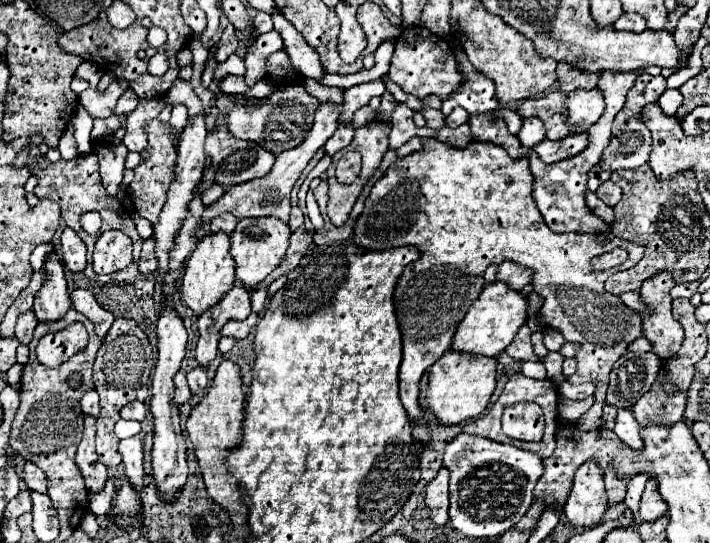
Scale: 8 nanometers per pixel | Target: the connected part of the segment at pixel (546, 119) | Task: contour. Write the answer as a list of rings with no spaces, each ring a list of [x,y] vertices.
[[[556,90],[556,92],[548,92],[542,98],[520,100],[516,114],[520,118],[530,118],[530,116],[540,118],[546,128],[546,138],[562,140],[568,134],[572,134],[572,128],[566,126],[566,118],[564,118],[564,98],[566,96],[560,90]]]

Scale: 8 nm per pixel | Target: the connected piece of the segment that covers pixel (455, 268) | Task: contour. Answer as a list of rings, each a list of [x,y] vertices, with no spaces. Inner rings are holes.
[[[436,138],[422,140],[424,150],[414,152],[406,158],[396,160],[386,174],[372,186],[370,196],[366,198],[364,212],[356,220],[352,242],[364,250],[386,250],[396,246],[416,246],[420,250],[420,258],[416,262],[410,262],[402,276],[396,282],[394,290],[394,308],[396,318],[402,334],[402,346],[404,356],[400,364],[400,400],[408,412],[408,416],[414,420],[412,436],[420,444],[430,440],[430,434],[426,426],[422,426],[422,414],[418,406],[418,384],[422,374],[446,352],[450,350],[452,336],[456,332],[456,326],[466,316],[472,302],[480,296],[480,290],[484,290],[484,270],[490,264],[500,264],[504,260],[518,262],[520,266],[526,266],[534,272],[532,276],[532,288],[536,294],[542,296],[544,304],[540,308],[540,316],[548,328],[558,330],[568,342],[580,342],[582,350],[576,354],[578,368],[572,376],[566,378],[566,382],[582,384],[582,382],[596,382],[598,390],[594,392],[596,402],[592,408],[580,416],[578,428],[588,432],[600,428],[600,416],[602,416],[602,402],[606,398],[608,388],[608,374],[612,370],[612,364],[624,354],[626,346],[642,336],[640,330],[640,316],[624,306],[618,296],[604,290],[604,282],[620,270],[628,270],[640,262],[644,256],[644,246],[620,240],[620,238],[604,238],[602,234],[588,234],[588,232],[570,232],[570,234],[556,234],[552,232],[540,210],[536,208],[536,202],[532,198],[532,184],[534,176],[530,172],[530,160],[528,158],[510,158],[508,152],[492,142],[478,142],[472,140],[466,148],[456,148],[446,142],[440,142]],[[612,248],[626,248],[628,260],[616,268],[594,272],[590,268],[590,258],[610,252]]]

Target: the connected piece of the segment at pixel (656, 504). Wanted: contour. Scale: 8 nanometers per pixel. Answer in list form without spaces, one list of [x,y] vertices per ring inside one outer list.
[[[648,480],[646,490],[640,498],[640,518],[642,518],[642,522],[654,522],[654,520],[666,516],[666,512],[668,512],[668,506],[664,506],[664,500],[660,498],[660,494],[656,490],[656,482]]]

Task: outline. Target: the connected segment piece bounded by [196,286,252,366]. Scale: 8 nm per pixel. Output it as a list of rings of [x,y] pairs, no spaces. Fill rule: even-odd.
[[[232,286],[220,300],[222,302],[214,304],[202,316],[198,316],[200,340],[196,344],[196,360],[200,366],[208,366],[210,360],[214,360],[218,354],[222,326],[228,320],[244,320],[252,312],[250,292],[244,286]]]

